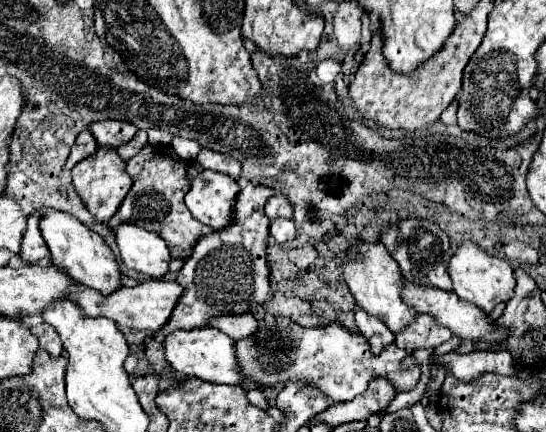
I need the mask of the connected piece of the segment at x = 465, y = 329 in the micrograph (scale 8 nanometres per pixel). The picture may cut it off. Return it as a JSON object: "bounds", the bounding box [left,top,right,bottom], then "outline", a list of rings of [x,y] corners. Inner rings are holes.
{"bounds":[403,281,505,341],"outline":[[[403,281],[405,287],[403,287],[403,299],[405,303],[409,303],[411,307],[417,309],[417,313],[429,313],[433,315],[441,325],[445,325],[447,329],[451,329],[453,335],[457,337],[467,337],[471,341],[479,341],[479,339],[487,339],[487,341],[501,341],[505,337],[505,331],[503,329],[495,329],[493,323],[487,321],[487,315],[477,309],[475,305],[469,305],[465,301],[461,301],[455,293],[449,293],[449,291],[441,291],[441,289],[433,289],[433,287],[419,287],[411,281]]]}

